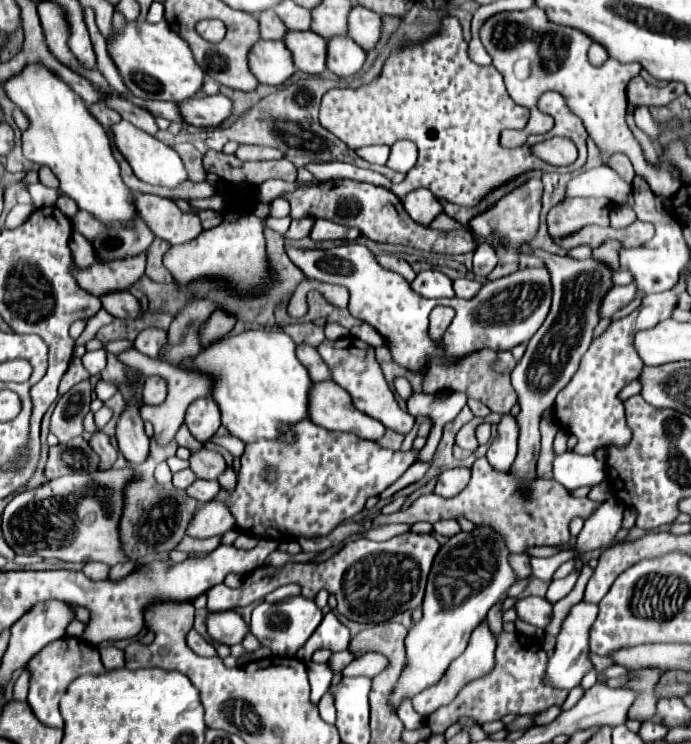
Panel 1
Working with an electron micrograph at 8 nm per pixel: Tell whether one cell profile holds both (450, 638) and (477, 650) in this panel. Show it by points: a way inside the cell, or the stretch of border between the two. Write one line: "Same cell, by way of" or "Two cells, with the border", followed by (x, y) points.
Two cells, with the border (412, 699), (416, 693), (432, 686), (443, 677), (449, 664), (465, 651), (473, 630), (478, 628), (483, 622), (486, 622)

